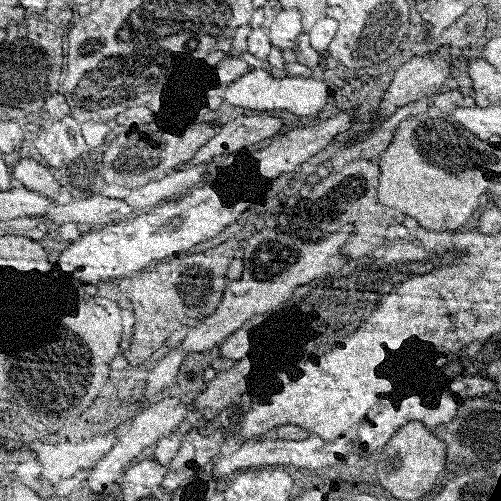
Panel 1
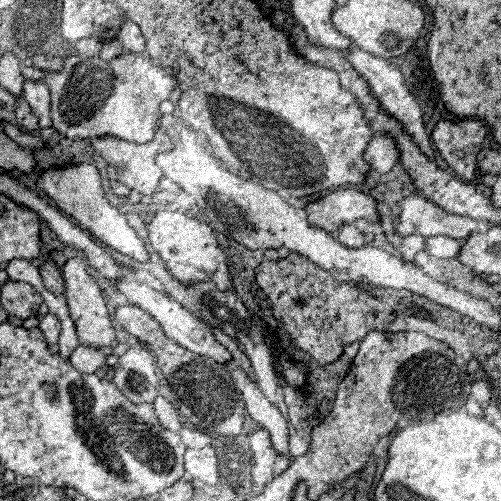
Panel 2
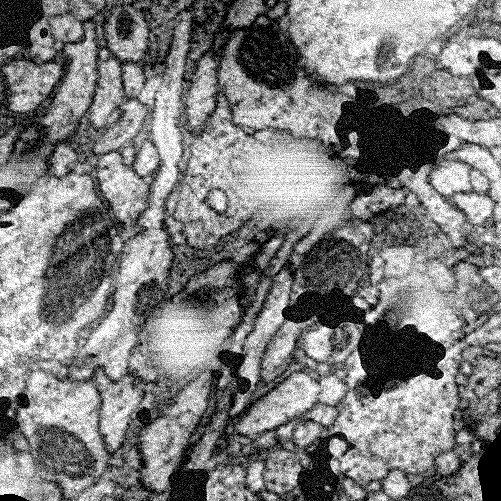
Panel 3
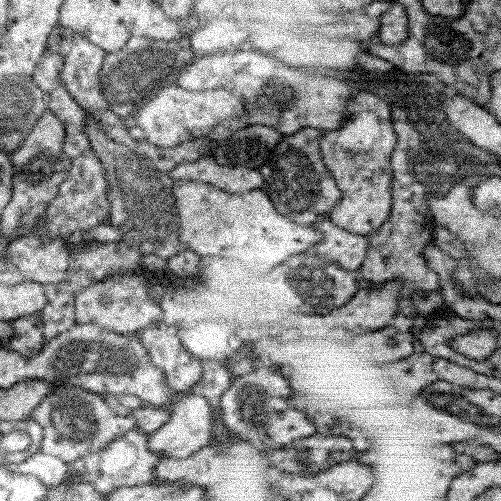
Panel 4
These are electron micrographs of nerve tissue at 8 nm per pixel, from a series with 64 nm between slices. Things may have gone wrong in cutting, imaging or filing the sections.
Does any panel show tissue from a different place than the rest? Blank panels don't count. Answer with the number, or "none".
4

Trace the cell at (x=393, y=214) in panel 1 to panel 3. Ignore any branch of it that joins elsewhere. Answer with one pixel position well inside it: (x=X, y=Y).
(x=120, y=399)

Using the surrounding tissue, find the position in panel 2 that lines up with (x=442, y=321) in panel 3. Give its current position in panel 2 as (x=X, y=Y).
(x=127, y=488)

